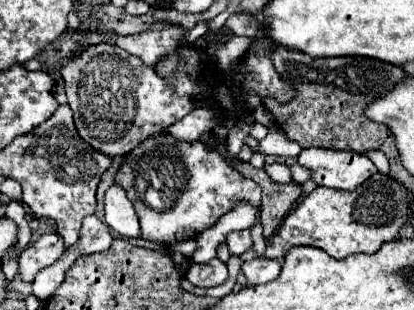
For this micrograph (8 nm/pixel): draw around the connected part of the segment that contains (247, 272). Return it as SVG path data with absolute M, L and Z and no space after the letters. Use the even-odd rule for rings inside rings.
M256 258L242 264L242 274L246 276L248 284L264 284L264 282L274 280L280 274L280 268L282 264L278 260Z

